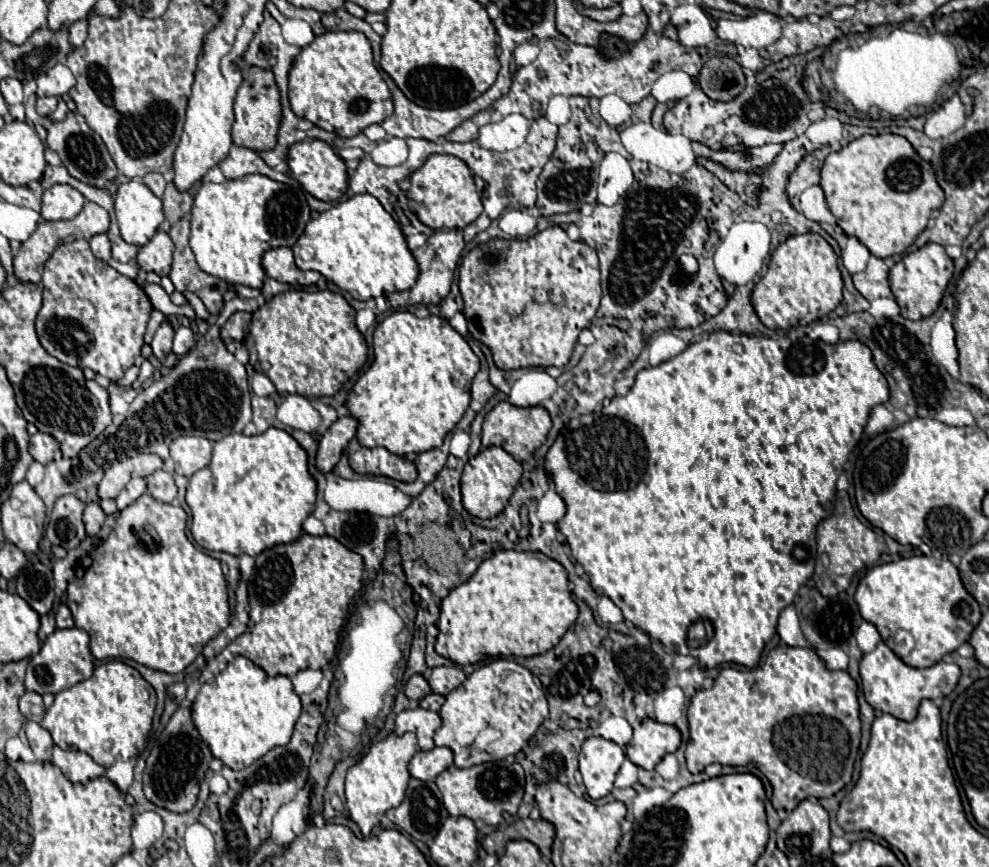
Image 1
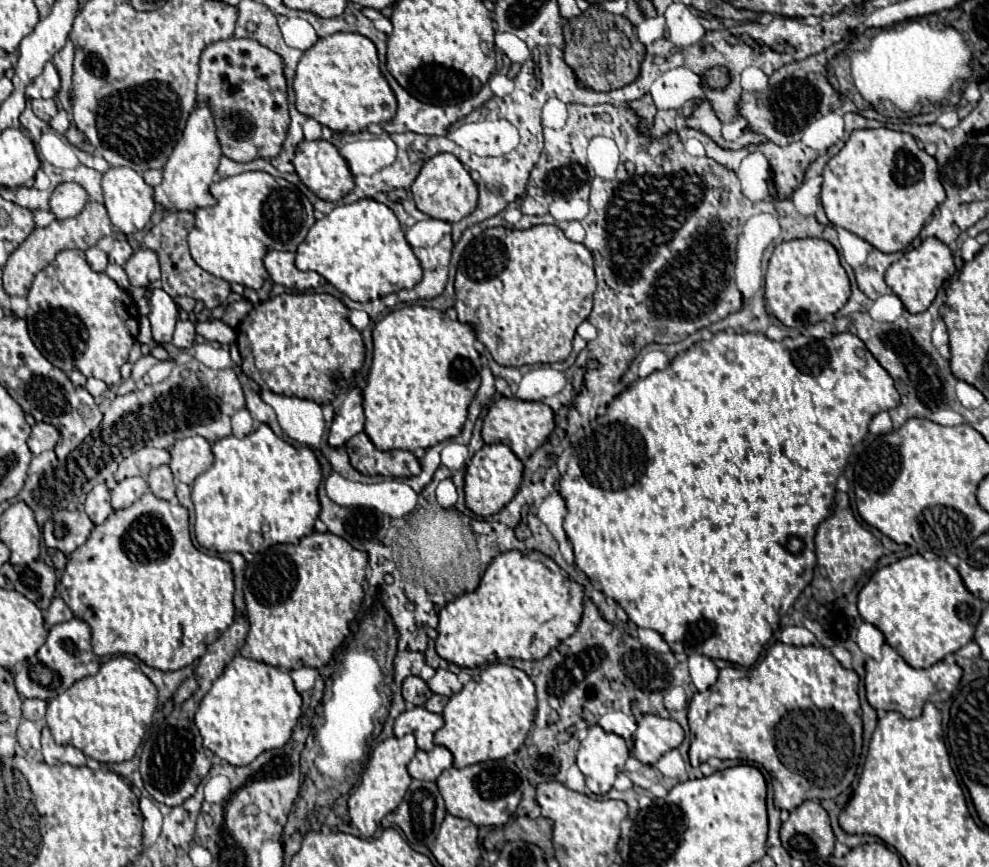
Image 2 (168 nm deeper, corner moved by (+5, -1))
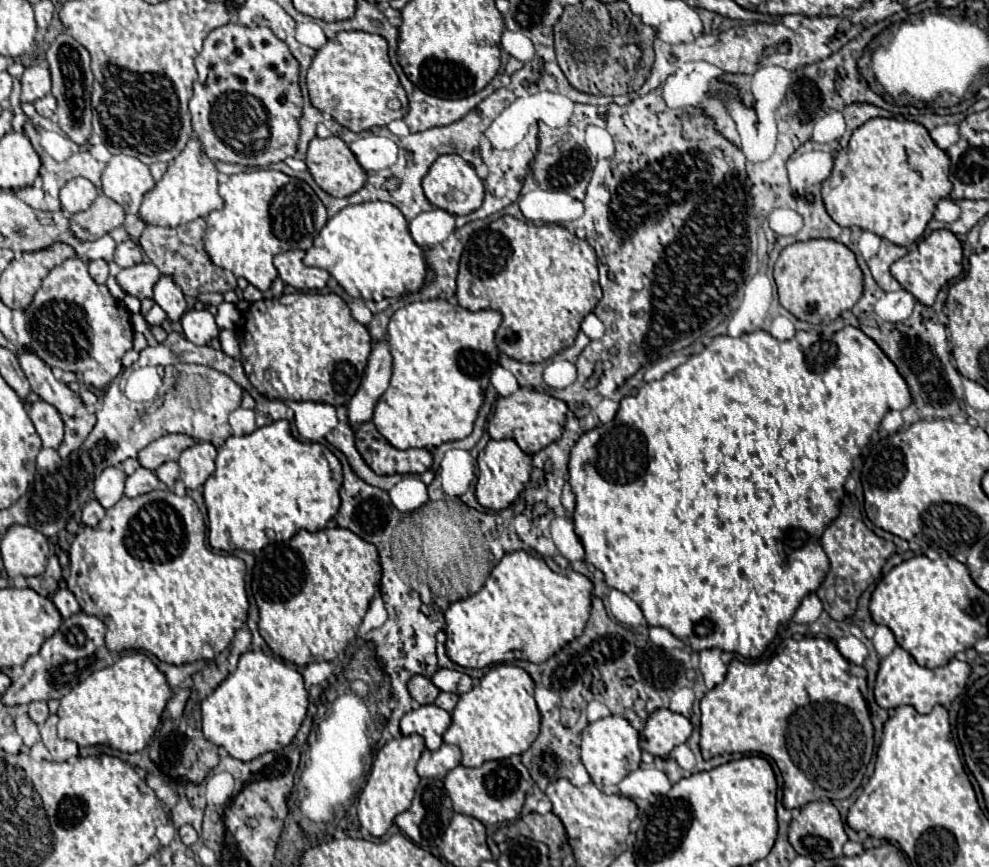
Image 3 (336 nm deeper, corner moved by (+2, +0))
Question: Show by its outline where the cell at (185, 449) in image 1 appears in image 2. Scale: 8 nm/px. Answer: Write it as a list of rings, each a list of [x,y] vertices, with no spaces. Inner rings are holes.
[[[199,435],[181,439],[171,447],[169,467],[175,475],[175,479],[179,479],[181,483],[193,485],[195,477],[201,475],[203,471],[207,471],[211,467],[211,463],[213,463],[211,447]]]

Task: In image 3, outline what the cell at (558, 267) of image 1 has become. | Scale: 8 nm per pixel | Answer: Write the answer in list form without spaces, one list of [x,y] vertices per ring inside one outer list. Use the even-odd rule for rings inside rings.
[[[502,216],[470,236],[458,272],[456,300],[470,312],[496,310],[502,316],[502,326],[496,330],[496,346],[506,356],[518,362],[546,362],[562,350],[574,346],[580,322],[590,314],[602,298],[598,284],[596,252],[586,242],[570,234],[564,226],[534,226],[512,216]]]

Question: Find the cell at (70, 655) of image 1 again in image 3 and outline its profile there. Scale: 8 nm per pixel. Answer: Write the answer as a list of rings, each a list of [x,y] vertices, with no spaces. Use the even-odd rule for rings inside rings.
[[[84,612],[70,616],[68,620],[64,620],[60,624],[60,628],[54,632],[54,636],[50,636],[42,644],[40,656],[44,658],[44,662],[24,664],[24,674],[18,676],[10,684],[2,702],[8,706],[20,706],[20,704],[30,704],[34,700],[48,702],[52,698],[62,698],[62,694],[66,690],[74,688],[78,682],[86,680],[90,674],[112,666],[114,658],[104,644],[104,634],[106,634],[106,626],[100,618],[88,616]],[[86,658],[88,658],[88,662],[78,662],[78,660],[86,660]]]

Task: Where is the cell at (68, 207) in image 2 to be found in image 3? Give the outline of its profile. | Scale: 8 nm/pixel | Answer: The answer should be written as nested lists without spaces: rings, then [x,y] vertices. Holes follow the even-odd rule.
[[[74,178],[70,180],[62,190],[60,190],[60,202],[62,208],[68,210],[70,214],[82,212],[90,206],[90,202],[94,202],[94,198],[98,196],[98,190],[94,188],[94,184],[86,178]]]

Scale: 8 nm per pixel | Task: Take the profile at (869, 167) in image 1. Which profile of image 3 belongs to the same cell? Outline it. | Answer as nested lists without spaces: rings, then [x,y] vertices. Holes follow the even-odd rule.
[[[872,118],[866,124],[858,126],[852,132],[848,148],[836,154],[834,170],[830,178],[822,182],[824,206],[838,226],[846,228],[856,226],[860,230],[874,232],[896,246],[908,248],[924,234],[924,228],[932,220],[936,204],[942,198],[950,196],[952,184],[948,180],[948,166],[950,166],[948,154],[932,142],[928,130],[922,124],[894,118]]]

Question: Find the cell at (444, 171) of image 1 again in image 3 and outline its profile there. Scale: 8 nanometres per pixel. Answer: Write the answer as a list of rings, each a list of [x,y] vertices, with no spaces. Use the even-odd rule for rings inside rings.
[[[444,154],[444,156],[436,158],[436,162],[430,166],[428,174],[422,180],[422,188],[432,206],[442,208],[454,216],[464,216],[464,214],[478,210],[484,200],[482,180],[476,176],[472,164],[462,160],[458,154]]]

